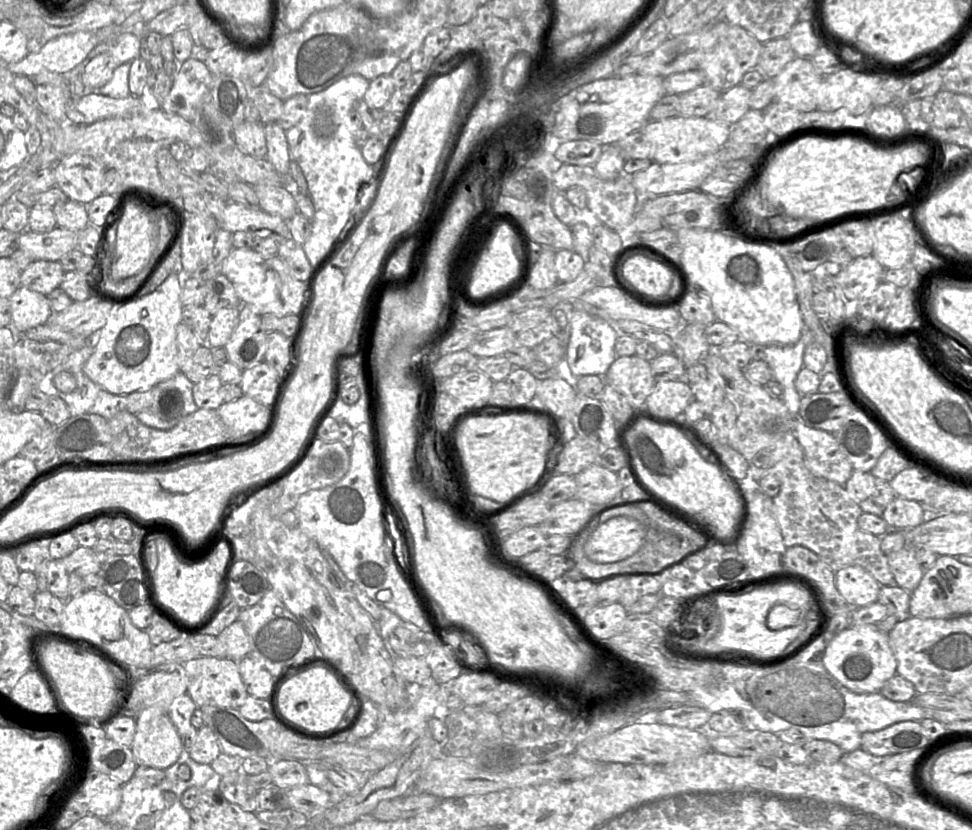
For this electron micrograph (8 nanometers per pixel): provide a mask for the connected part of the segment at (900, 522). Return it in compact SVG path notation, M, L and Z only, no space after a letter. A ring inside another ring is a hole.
M897 497L885 507L882 518L889 529L909 529L927 519L927 510L917 501Z

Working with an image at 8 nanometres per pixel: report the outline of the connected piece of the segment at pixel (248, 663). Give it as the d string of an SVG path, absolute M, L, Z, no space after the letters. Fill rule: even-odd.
M245 657L238 663L249 696L261 699L277 696L283 677L280 672L274 676L252 657Z

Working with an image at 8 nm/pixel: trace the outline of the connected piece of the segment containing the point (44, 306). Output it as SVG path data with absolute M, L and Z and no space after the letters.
M20 286L10 297L11 325L23 333L46 323L54 313L47 295Z

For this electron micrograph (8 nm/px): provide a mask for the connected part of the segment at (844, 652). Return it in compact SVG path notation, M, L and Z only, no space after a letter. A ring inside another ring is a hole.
M877 624L851 625L844 629L828 643L821 662L828 673L855 693L880 692L884 684L897 674L897 661L890 645L889 635L881 631Z

